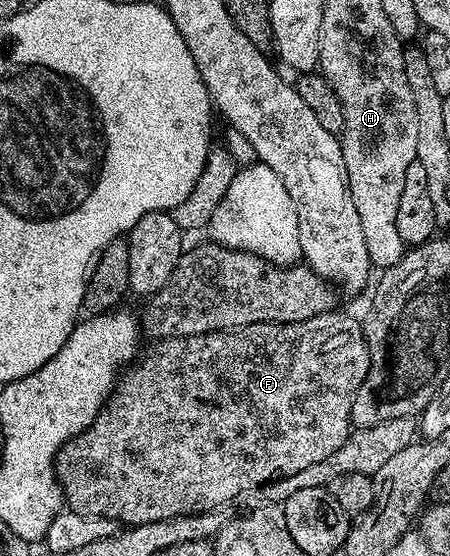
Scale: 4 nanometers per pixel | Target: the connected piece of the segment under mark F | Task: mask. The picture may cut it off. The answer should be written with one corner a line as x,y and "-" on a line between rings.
332,309
296,323
254,323
248,327
237,327
234,331
210,331
193,337
158,340
147,356
144,354
120,374
114,391
97,413
95,420
56,453
55,475
60,489
63,490
64,504
79,515
113,519
119,525
169,521
182,515
202,515
205,511
222,508
222,503
237,498
242,491
247,491
258,483
267,485
272,481
286,479
287,476
301,473
301,469
309,469
309,465
325,461
325,457
337,453
337,449
345,445
353,430
353,401
371,364
369,349
363,339
362,322
339,310

